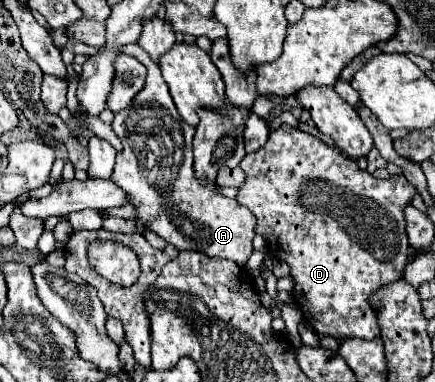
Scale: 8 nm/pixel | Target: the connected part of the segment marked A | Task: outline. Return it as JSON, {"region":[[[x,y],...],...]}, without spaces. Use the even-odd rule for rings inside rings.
{"region":[[[127,44],[119,50],[145,64],[147,80],[141,94],[127,108],[115,112],[111,122],[123,144],[123,150],[117,152],[111,180],[125,192],[127,202],[135,208],[135,220],[143,222],[145,230],[155,232],[177,250],[197,250],[211,258],[227,258],[245,266],[253,252],[253,214],[237,200],[223,196],[217,184],[195,178],[191,146],[195,128],[179,116],[159,66],[139,44]]]}

